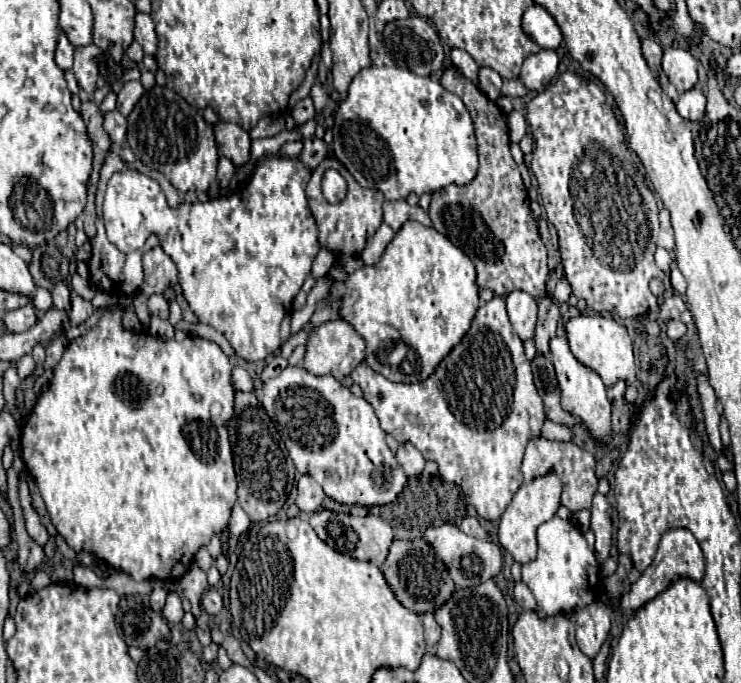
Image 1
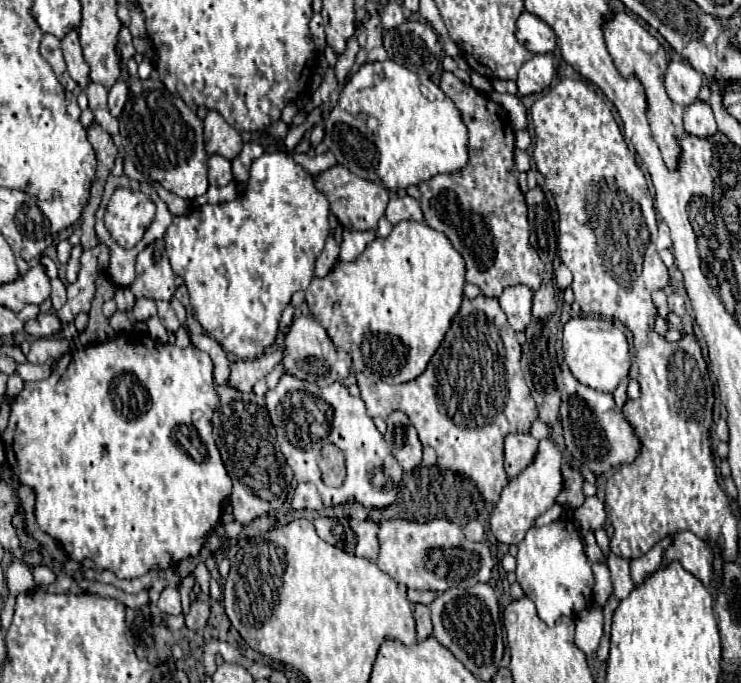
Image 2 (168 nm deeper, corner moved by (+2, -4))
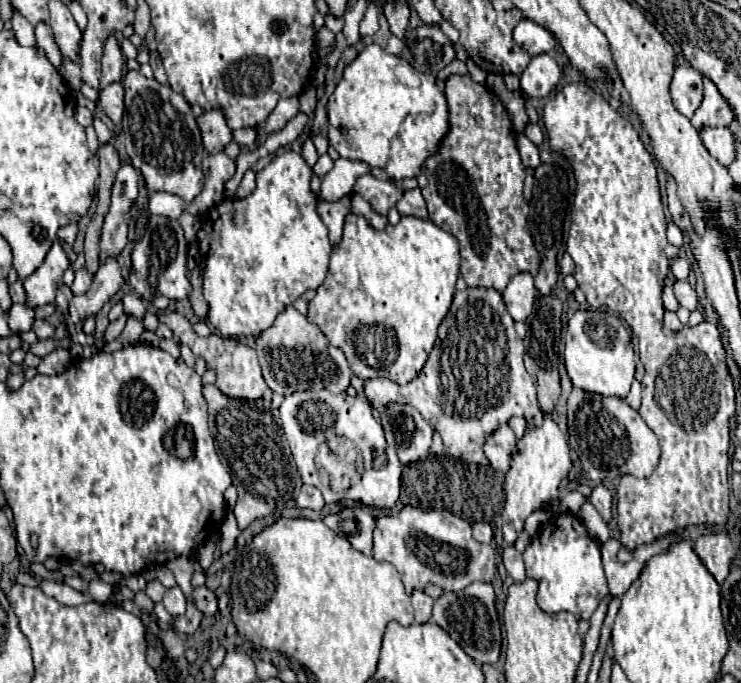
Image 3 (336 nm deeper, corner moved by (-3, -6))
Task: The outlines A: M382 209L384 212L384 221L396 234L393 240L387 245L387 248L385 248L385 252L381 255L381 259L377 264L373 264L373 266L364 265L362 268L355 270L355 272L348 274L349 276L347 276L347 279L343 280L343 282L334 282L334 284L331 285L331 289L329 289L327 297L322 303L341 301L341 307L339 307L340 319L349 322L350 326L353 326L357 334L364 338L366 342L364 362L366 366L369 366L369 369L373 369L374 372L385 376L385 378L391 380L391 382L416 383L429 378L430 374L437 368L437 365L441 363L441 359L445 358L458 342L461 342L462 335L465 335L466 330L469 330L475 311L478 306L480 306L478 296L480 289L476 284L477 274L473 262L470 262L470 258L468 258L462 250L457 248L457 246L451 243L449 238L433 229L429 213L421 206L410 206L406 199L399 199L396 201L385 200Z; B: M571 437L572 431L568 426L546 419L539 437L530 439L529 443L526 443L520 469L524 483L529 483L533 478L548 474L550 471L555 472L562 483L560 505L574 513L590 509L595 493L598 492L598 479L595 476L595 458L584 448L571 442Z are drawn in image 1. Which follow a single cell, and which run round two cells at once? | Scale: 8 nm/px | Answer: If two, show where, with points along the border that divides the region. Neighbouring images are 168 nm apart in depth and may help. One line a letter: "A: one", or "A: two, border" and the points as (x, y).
A: two, border (431, 227), (412, 218), (396, 233)
B: two, border (540, 435), (549, 439), (570, 441)

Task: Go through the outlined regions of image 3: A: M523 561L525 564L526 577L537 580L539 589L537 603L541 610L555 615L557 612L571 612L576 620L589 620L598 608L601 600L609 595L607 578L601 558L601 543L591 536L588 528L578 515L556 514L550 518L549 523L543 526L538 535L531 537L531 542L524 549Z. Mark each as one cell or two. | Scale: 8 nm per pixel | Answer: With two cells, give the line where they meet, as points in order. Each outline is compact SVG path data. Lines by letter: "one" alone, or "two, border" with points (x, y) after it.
A: one

